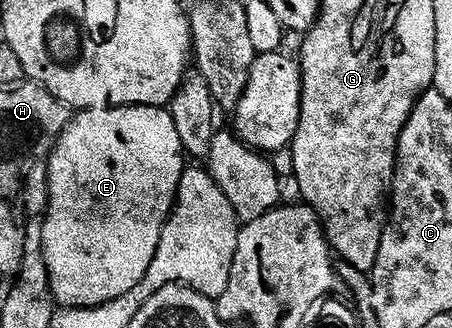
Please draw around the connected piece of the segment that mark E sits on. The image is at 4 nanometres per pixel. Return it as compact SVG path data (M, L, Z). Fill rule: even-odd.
M91 107L81 109L70 118L56 143L52 144L47 155L49 164L49 208L43 216L43 253L45 264L49 270L49 287L53 290L54 300L62 308L100 307L102 303L110 303L123 293L131 293L139 281L151 269L151 261L159 249L161 230L165 228L167 208L176 200L179 181L187 166L187 156L179 141L179 132L175 130L175 121L169 116L165 107Z

